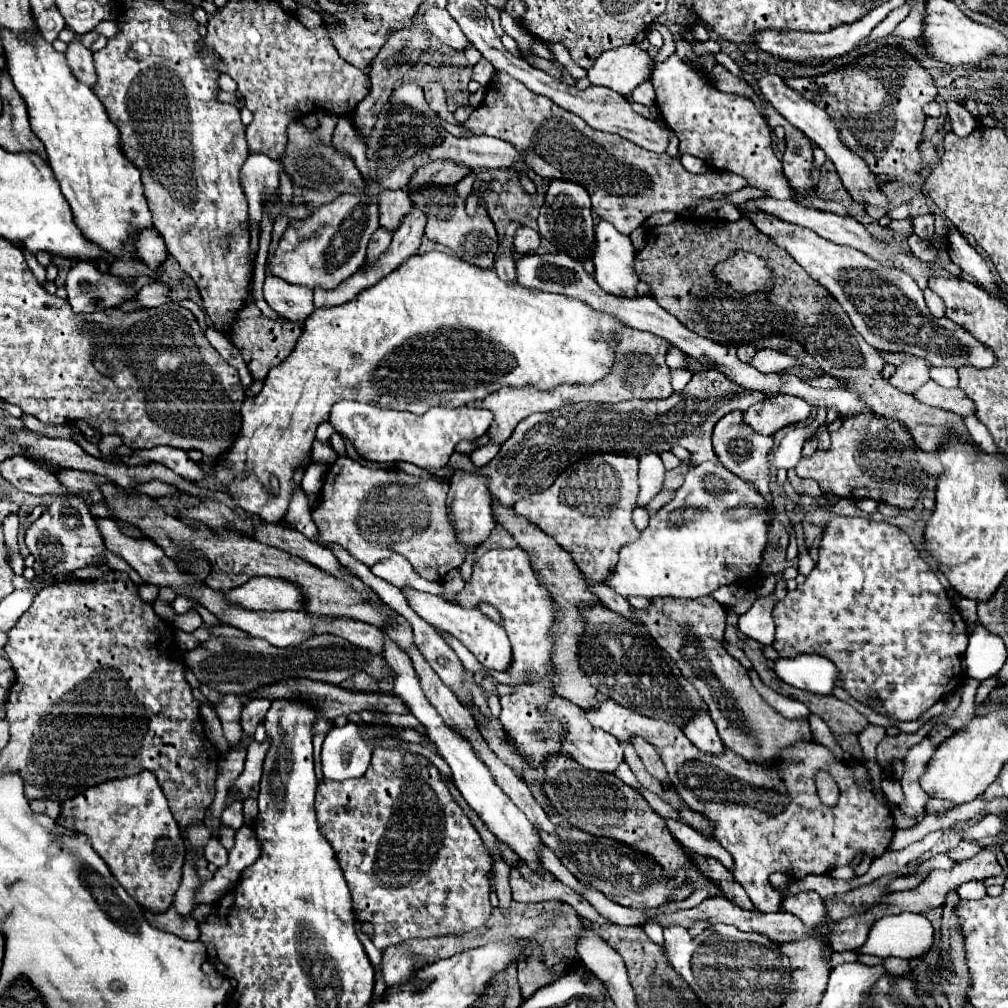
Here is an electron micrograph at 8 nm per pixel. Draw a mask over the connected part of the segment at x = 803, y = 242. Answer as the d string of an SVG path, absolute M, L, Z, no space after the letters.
M747 213L745 217L749 217L759 231L779 243L779 247L787 249L789 255L839 301L839 305L851 317L857 333L861 333L863 339L877 351L909 353L925 359L931 367L947 365L959 369L963 365L971 365L983 369L997 365L999 359L991 347L987 349L983 343L977 343L977 339L971 337L965 327L959 327L959 323L947 317L937 319L929 313L923 291L907 273L885 267L853 247L831 243L813 231L795 227L777 217L773 219L771 215L763 213Z

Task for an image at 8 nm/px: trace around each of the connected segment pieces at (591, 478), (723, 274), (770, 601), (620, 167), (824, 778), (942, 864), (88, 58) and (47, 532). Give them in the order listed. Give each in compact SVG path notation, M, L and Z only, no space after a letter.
M603 453L577 461L549 489L517 501L513 509L553 537L573 557L587 579L603 581L617 565L619 549L641 535L631 519L637 491L637 459Z
M737 251L725 263L719 263L715 267L715 275L743 293L755 293L773 285L771 271L765 267L765 261L745 251Z
M779 581L771 595L757 597L755 603L751 605L751 609L745 611L739 617L741 633L759 641L759 643L763 643L763 645L771 645L773 643L773 633L775 633L771 611L777 605L777 601L781 601L785 597L785 593L787 593L785 581Z
M497 71L487 85L483 103L463 123L475 135L499 135L513 147L523 151L527 165L543 179L563 179L585 187L591 197L593 211L629 235L643 221L661 211L681 215L691 205L711 201L717 193L733 193L747 185L735 173L709 169L703 175L693 175L683 169L681 161L671 155L651 153L619 135L595 131L575 113L563 111L545 95L527 91L523 83L511 75Z
M817 771L815 775L815 785L817 785L817 795L819 799L827 805L827 807L835 807L837 799L839 799L839 787L837 783L831 779L831 775L827 771Z
M937 853L937 855L933 855L929 861L925 861L925 863L921 863L917 869L913 869L911 873L917 873L917 871L933 871L933 869L951 869L955 865L955 861L951 859L951 857L947 857L945 853Z
M77 33L73 35L73 39L67 45L65 55L67 55L67 63L73 71L73 75L91 87L97 81L95 67L93 67L93 53L81 43L81 35L77 35Z
M71 495L67 499L57 499L57 503L53 503L25 533L25 543L31 551L31 555L35 557L37 565L51 575L67 575L67 573L75 573L77 569L95 565L99 567L103 563L103 555L105 555L105 547L103 547L103 537L99 535L93 515L89 513L85 501L81 497L75 495L75 499L71 499Z

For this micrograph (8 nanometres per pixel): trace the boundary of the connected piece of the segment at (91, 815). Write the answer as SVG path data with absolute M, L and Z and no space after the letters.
M143 769L131 777L99 783L63 801L57 823L69 831L85 833L115 879L141 907L151 913L163 913L171 907L181 881L185 845L181 829L151 771Z

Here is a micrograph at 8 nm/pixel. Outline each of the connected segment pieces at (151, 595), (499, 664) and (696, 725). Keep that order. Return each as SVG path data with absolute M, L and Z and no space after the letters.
M141 583L139 585L139 597L141 599L147 599L149 603L153 603L157 599L157 595L159 595L159 587L149 585L149 583Z
M403 585L401 593L405 595L409 606L421 619L425 619L435 629L447 631L453 637L457 637L479 659L479 663L483 667L487 667L491 671L505 671L505 669L509 669L509 665L511 665L511 645L509 645L505 629L499 623L495 623L493 619L483 615L479 609L463 609L459 605L447 603L445 599L439 599L437 595L421 593L421 591L417 591L417 589L409 587L409 585Z
M707 709L695 711L695 715L691 717L691 723L685 723L683 733L701 751L707 751L707 753L713 753L713 755L723 751L723 743L717 735L717 727L715 727L711 715L707 713Z

